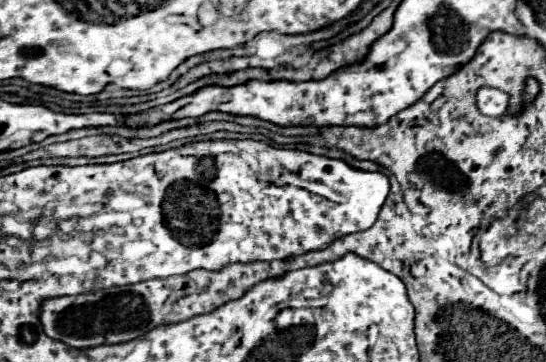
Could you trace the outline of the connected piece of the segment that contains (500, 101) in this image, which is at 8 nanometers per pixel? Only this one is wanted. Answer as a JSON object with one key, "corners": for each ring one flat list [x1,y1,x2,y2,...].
{"corners":[[483,87,479,89,477,93,477,107,480,112,490,117,501,117,507,113,507,107,509,107,509,95,505,91,499,91,499,89,489,89,489,87]]}

